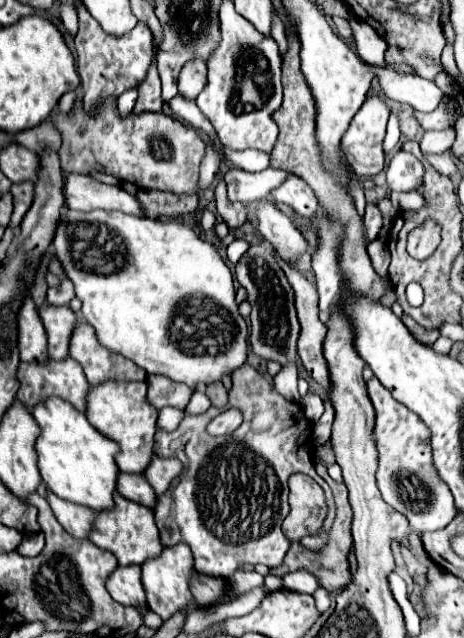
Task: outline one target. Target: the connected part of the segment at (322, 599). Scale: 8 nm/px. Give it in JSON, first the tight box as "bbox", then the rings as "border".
{"bbox":[313,588,331,612],"border":[[[317,588],[315,594],[313,594],[313,598],[315,599],[317,608],[319,608],[319,612],[325,612],[325,610],[329,608],[329,604],[331,604],[331,600],[329,600],[329,590],[325,590],[325,588]]]}

